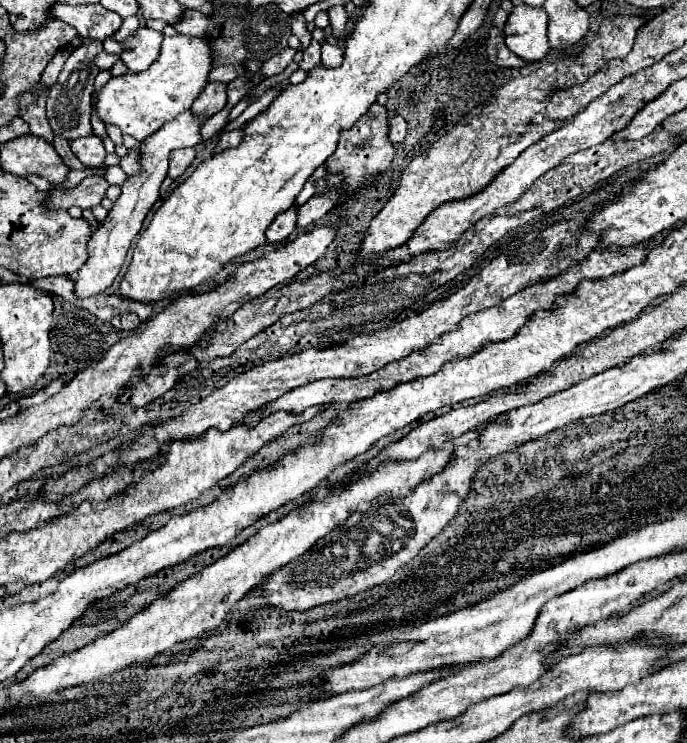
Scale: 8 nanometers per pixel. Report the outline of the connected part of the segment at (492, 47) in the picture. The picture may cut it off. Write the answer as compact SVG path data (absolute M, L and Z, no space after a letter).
M495 25L489 29L487 53L489 53L489 59L491 59L495 65L499 65L499 67L513 67L513 69L523 67L523 59L519 59L513 51L507 49L503 31L497 29Z

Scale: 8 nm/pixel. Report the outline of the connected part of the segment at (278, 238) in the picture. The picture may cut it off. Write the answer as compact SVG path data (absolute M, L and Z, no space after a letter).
M293 205L275 217L271 227L267 229L267 241L269 243L285 241L295 231L295 225L297 225L297 207Z

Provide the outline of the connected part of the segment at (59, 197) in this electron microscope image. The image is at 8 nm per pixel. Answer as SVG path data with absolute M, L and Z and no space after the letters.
M93 175L93 177L83 179L75 189L71 189L67 193L51 189L47 205L59 207L59 209L69 209L73 205L77 205L81 209L89 209L89 207L95 207L101 203L107 189L109 189L109 183L103 177Z

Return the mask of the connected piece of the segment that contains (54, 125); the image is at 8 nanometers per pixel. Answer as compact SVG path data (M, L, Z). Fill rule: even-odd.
M83 37L81 45L75 47L71 57L67 59L63 71L59 73L57 83L51 87L49 97L47 97L47 121L51 129L57 135L63 135L65 139L77 139L77 137L87 137L93 133L89 125L89 113L91 113L91 91L93 91L93 81L99 73L99 69L93 63L93 57L103 51L103 43L99 39Z

